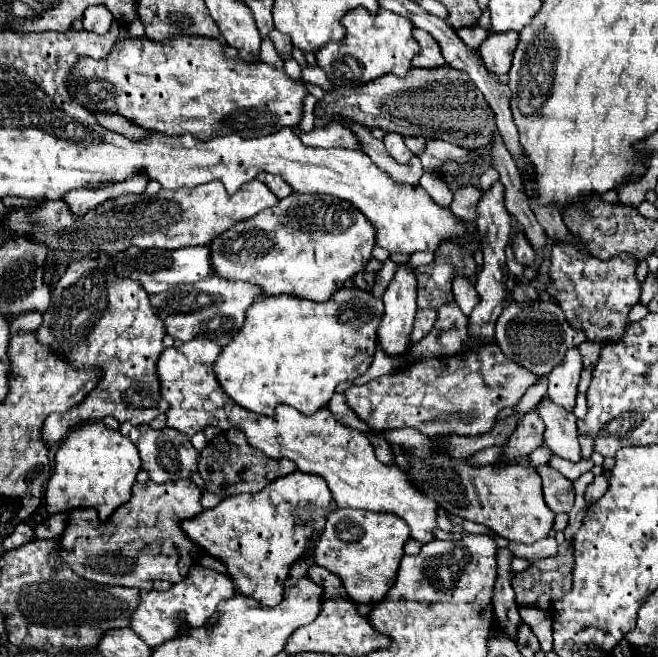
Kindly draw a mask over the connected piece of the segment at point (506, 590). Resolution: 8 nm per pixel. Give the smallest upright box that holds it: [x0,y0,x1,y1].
[494,549,520,639]

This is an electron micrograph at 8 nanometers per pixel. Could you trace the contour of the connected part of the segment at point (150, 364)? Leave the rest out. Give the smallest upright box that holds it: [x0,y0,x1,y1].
[36,255,168,445]

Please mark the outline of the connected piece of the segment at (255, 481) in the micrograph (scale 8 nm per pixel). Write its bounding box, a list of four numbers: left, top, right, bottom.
[198,429,280,497]

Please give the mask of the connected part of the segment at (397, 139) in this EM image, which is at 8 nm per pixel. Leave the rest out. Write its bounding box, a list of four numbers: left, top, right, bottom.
[382,133,412,163]

